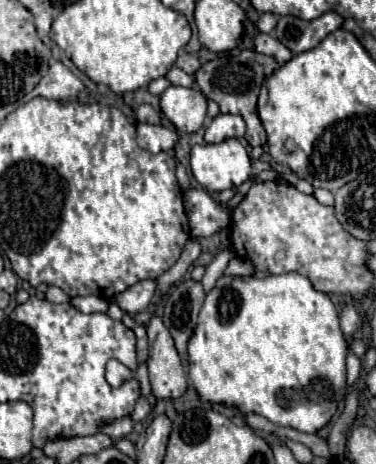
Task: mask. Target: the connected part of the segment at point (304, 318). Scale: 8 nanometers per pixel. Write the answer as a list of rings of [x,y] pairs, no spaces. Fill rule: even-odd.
[[[284,273],[284,275],[270,275],[270,277],[220,277],[216,287],[206,295],[206,301],[200,309],[198,315],[198,325],[188,341],[188,379],[192,381],[192,387],[196,389],[200,401],[206,403],[222,403],[230,409],[236,409],[238,413],[246,415],[246,413],[258,413],[266,419],[270,419],[276,425],[282,427],[292,427],[296,431],[302,433],[318,433],[320,429],[324,429],[328,425],[328,421],[334,417],[338,403],[344,399],[346,395],[346,355],[348,355],[348,345],[344,339],[344,333],[340,329],[340,321],[338,321],[338,311],[334,307],[334,303],[330,301],[330,297],[326,293],[320,293],[312,287],[310,279],[306,279],[300,273]]]

